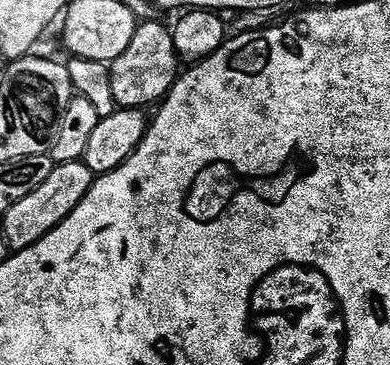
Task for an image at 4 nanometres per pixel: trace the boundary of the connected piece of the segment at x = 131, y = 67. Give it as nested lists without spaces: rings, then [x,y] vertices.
[[[151,18],[137,23],[134,38],[130,38],[130,46],[126,46],[124,53],[110,65],[110,83],[114,86],[114,102],[117,108],[144,110],[147,109],[147,104],[159,105],[168,91],[176,85],[182,61],[174,50],[171,27],[167,23],[159,24],[157,20]]]

